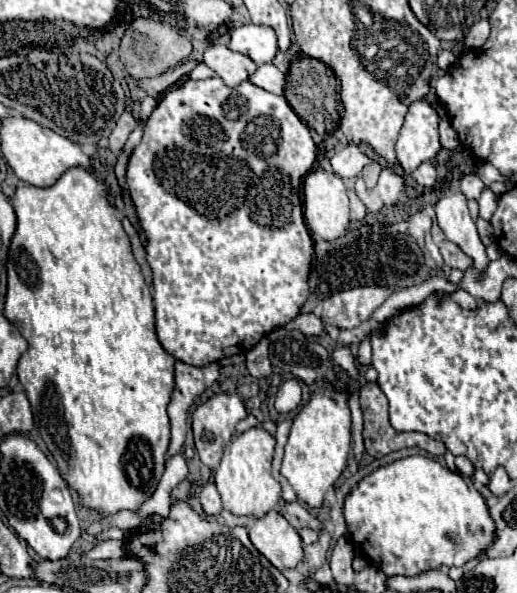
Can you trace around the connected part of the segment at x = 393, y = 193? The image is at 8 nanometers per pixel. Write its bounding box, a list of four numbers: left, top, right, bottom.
[355,168,403,212]

